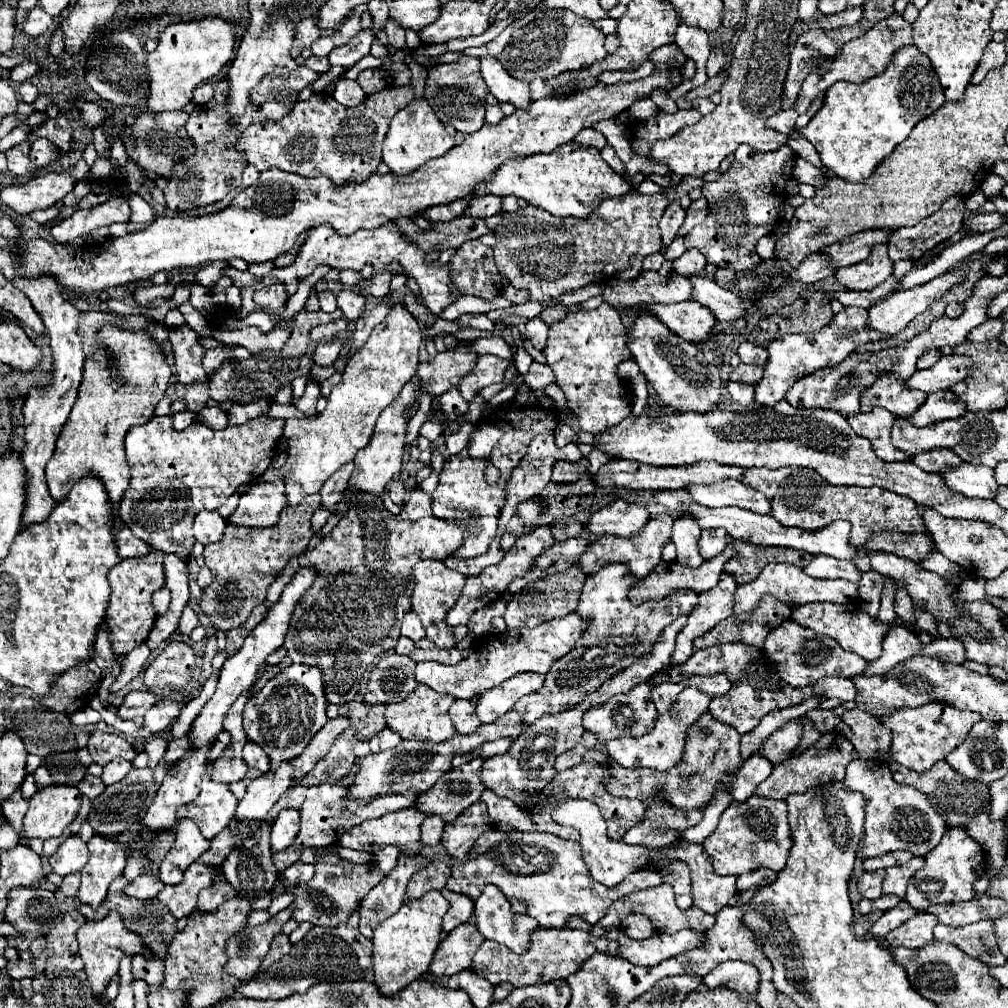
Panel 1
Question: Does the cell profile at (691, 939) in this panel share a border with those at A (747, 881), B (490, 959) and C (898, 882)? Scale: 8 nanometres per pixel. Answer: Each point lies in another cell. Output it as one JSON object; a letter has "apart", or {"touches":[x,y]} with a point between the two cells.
{"A":"apart","B":{"touches":[614,940]},"C":"apart"}

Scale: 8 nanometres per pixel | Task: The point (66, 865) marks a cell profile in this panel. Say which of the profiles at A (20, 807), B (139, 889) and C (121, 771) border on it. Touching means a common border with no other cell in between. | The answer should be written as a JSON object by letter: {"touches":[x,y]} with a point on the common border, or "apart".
{"A":"apart","B":"apart","C":"apart"}

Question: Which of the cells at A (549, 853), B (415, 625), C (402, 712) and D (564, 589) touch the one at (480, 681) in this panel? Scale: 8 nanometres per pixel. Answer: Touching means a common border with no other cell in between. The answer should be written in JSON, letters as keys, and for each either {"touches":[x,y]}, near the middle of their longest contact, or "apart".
{"A":"apart","B":"apart","C":{"touches":[438,692]},"D":{"touches":[541,623]}}

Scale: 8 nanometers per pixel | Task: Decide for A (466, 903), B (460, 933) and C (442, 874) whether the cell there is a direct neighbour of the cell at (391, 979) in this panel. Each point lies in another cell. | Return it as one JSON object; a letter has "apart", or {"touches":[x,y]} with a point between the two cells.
{"A":{"touches":[446,912]},"B":{"touches":[434,954]},"C":{"touches":[425,893]}}

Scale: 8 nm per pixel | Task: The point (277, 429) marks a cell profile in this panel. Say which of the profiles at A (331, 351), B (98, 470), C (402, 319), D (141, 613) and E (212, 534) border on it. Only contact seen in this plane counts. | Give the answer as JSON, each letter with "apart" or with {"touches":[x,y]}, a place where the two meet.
{"A":"apart","B":{"touches":[128,466]},"C":{"touches":[264,471]},"D":{"touches":[158,549]},"E":{"touches":[205,509]}}

